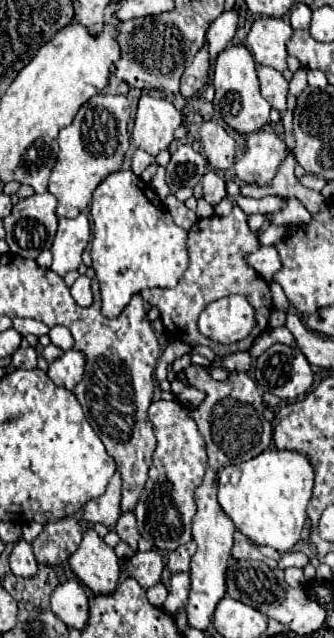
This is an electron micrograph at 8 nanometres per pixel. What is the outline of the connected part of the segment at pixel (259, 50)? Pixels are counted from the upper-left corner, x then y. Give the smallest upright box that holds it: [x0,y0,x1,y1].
[247,17,293,71]

